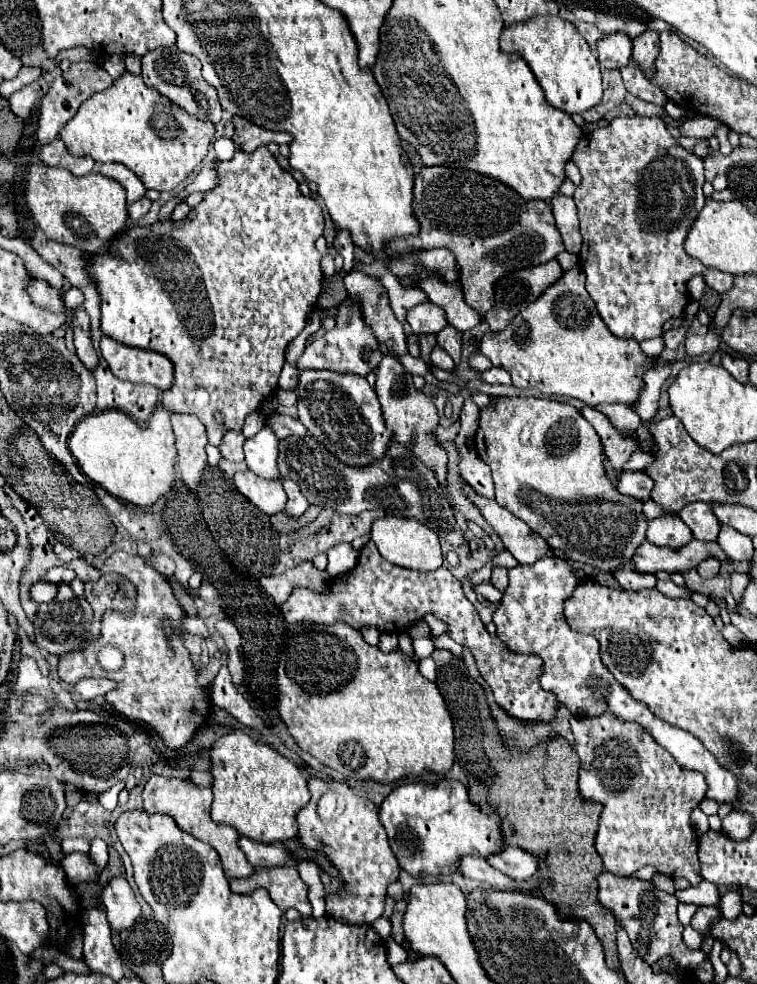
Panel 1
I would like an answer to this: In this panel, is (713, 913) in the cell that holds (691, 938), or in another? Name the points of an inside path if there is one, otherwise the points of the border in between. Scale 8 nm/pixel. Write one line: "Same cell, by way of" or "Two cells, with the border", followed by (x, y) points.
Two cells, with the border (691, 926), (692, 929), (694, 929), (694, 931), (700, 933), (700, 935), (702, 935), (703, 937), (701, 949)

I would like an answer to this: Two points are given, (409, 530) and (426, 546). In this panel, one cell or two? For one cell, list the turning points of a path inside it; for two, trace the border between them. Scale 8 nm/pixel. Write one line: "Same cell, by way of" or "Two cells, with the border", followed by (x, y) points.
Same cell, by way of (412, 543)

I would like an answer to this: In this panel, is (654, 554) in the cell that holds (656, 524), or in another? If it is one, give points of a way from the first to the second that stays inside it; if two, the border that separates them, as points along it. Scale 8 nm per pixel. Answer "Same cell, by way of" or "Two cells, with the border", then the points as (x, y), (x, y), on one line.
Two cells, with the border (647, 540), (654, 543), (654, 545), (661, 545), (665, 548), (682, 548), (684, 545), (690, 543), (692, 539), (695, 539)

